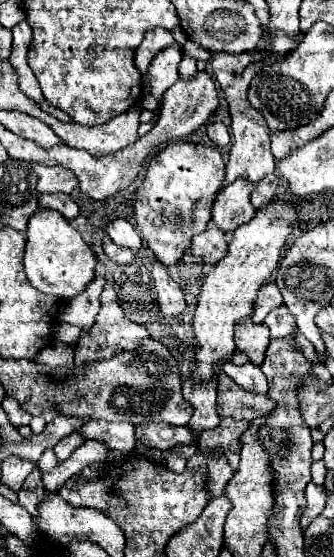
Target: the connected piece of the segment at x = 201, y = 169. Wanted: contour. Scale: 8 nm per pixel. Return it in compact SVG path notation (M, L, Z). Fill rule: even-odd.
M190 142L168 144L148 164L146 178L138 190L134 204L136 226L140 236L166 266L182 262L182 256L192 246L192 236L206 230L210 210L224 182L224 160L216 148Z

